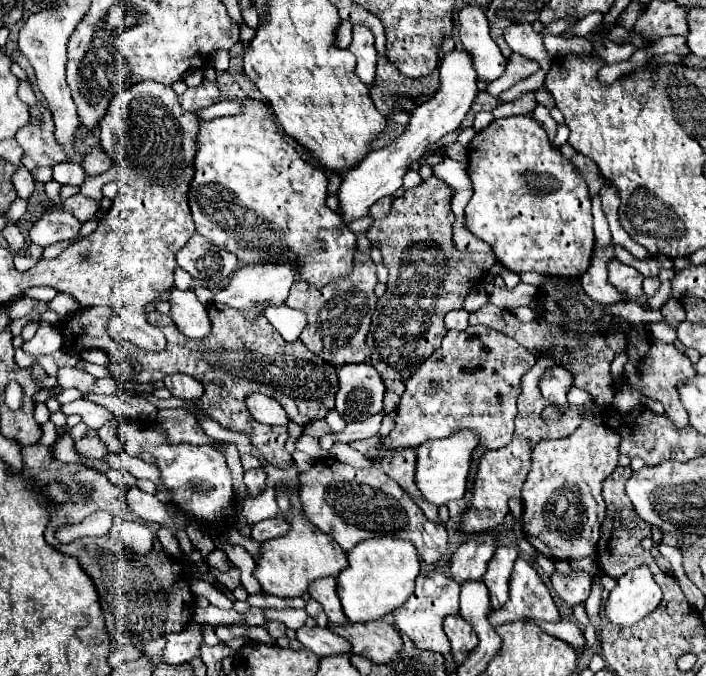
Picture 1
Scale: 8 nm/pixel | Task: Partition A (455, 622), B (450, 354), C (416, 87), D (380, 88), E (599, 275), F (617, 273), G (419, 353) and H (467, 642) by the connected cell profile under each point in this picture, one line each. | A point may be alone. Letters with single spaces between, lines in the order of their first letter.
A H
B
C D
E
F
G

